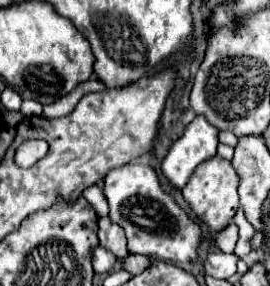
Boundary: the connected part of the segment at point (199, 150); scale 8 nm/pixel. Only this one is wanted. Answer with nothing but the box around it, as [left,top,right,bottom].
[162,115,218,189]

